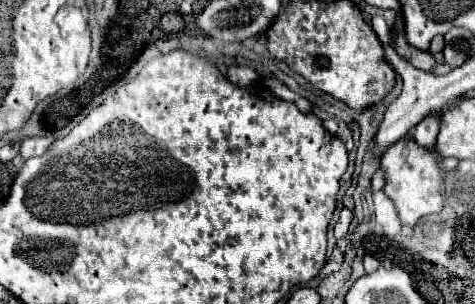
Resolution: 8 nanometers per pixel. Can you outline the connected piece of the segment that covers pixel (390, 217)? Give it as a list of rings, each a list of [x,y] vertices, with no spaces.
[[[383,191],[373,193],[373,205],[375,205],[375,219],[381,225],[383,233],[387,237],[393,237],[401,231],[401,223],[397,219],[397,213],[393,209],[393,203],[385,197]]]

